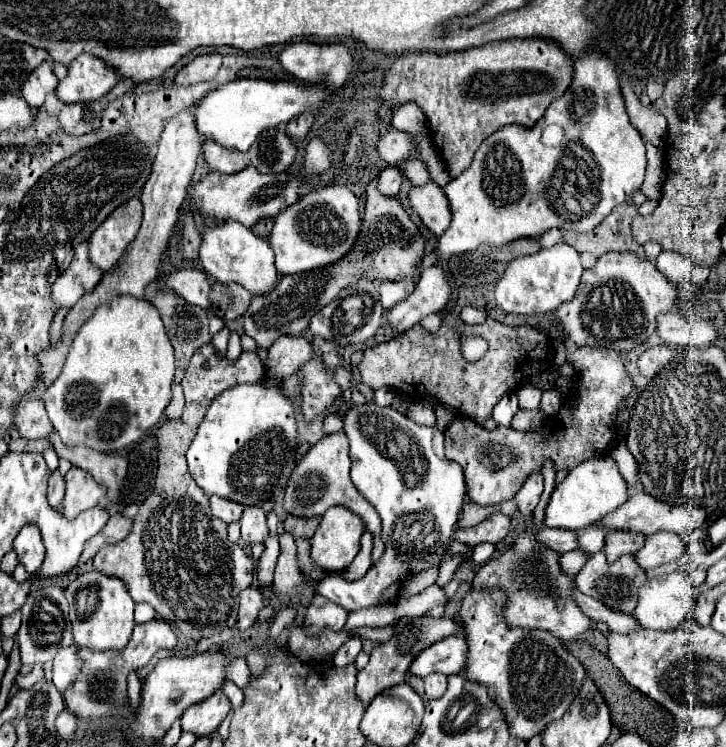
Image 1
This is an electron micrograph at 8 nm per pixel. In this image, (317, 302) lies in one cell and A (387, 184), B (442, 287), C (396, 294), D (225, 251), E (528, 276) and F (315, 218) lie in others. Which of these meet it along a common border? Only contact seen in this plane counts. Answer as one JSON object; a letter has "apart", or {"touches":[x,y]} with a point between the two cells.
{"A":{"touches":[381,192]},"B":{"touches":[419,277]},"C":{"touches":[398,280]},"D":{"touches":[270,290]},"E":"apart","F":{"touches":[333,261]}}

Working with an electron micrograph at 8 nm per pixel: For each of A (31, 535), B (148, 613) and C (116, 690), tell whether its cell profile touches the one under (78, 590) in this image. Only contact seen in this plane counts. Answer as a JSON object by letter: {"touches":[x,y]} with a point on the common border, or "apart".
{"A":"apart","B":{"touches":[133,613]},"C":{"touches":[111,649]}}

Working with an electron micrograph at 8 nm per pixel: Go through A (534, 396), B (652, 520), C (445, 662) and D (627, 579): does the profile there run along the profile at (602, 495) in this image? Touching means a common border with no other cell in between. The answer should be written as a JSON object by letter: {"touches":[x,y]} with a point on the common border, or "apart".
{"A":"apart","B":{"touches":[612,510]},"C":"apart","D":"apart"}

